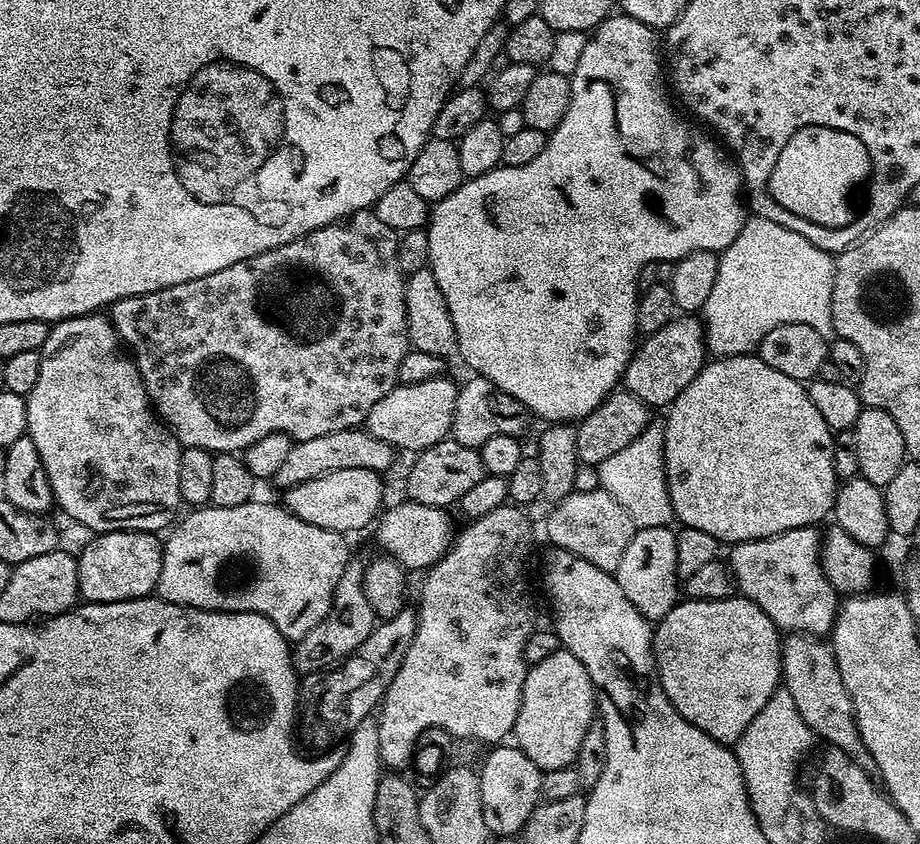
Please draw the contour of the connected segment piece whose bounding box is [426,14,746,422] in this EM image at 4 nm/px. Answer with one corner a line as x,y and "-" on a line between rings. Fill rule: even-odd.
623,14
603,20
587,37
582,58
570,77
570,106
566,106
562,122
558,122
549,135
542,154
538,154
534,162
526,162
526,166
501,166
481,176
465,179
460,188
454,190
454,194
431,209
426,225
428,267
438,282
438,290
442,290
442,298
446,298
456,331
458,356
472,367
471,371
475,375
484,376
494,382
494,386
506,390
506,394
518,398
518,402
522,402
522,406
526,406
533,417
541,416
544,422
579,422
589,416
608,395
617,391
632,361
632,354
638,347
636,279
642,266
664,260
675,262
692,252
719,254
730,246
730,242
734,242
734,238
738,238
746,219
742,177
737,161
703,127
697,126
691,119
683,120
680,117
681,109
672,105
669,85
660,81
663,76
665,79
666,64
662,59
661,37
659,40
656,36
659,36
657,29

